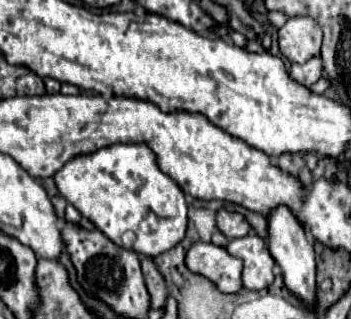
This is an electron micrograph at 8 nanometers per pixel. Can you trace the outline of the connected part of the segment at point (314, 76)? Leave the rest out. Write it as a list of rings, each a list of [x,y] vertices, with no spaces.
[[[313,57],[309,59],[307,63],[299,65],[299,63],[293,63],[291,65],[291,73],[289,73],[297,83],[305,85],[305,87],[311,87],[315,81],[319,81],[319,77],[323,75],[323,65],[321,65],[321,57]]]

